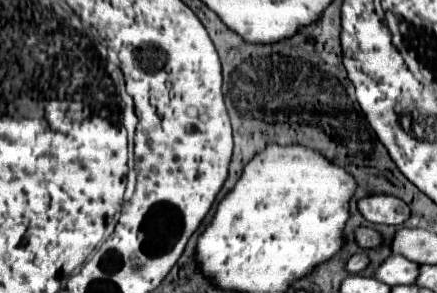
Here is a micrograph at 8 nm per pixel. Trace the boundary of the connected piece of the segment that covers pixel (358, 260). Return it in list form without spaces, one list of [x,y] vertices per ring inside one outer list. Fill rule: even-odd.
[[[355,253],[347,263],[347,271],[349,273],[361,273],[363,269],[367,269],[367,265],[369,265],[369,257],[365,253]]]

